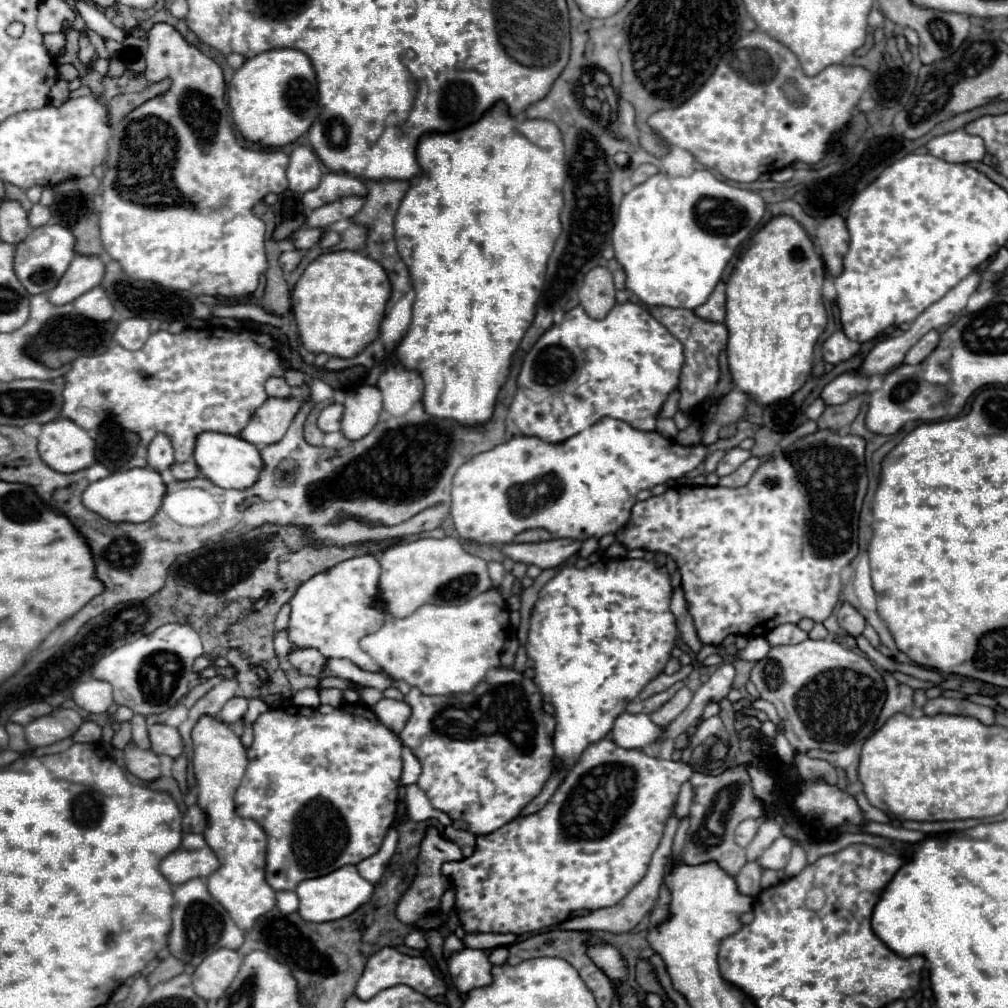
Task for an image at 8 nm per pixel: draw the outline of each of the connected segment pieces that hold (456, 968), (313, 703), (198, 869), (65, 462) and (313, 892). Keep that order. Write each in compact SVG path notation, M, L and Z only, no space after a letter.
M463 948L453 952L447 960L449 974L459 992L469 992L471 988L491 984L491 962L487 960L485 950Z
M315 686L315 688L303 688L303 690L295 692L291 702L293 702L295 706L319 708L319 704L321 704L321 700L319 700L319 686Z
M187 834L181 846L161 862L161 874L171 884L183 884L191 878L207 878L217 868L219 860L207 846L203 834Z
M53 420L43 426L39 436L39 454L43 462L63 474L73 474L93 466L95 440L71 420Z
M343 866L327 876L315 878L315 880L303 880L299 888L295 890L299 896L299 914L305 920L311 922L327 922L327 920L339 920L349 914L353 914L357 908L369 902L373 894L373 884L359 876L355 866Z

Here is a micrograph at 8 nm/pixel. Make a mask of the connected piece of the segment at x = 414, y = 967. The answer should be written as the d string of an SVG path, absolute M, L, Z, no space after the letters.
M381 948L377 954L373 954L369 958L361 980L357 982L357 998L359 1000L371 1000L377 992L391 988L391 986L397 986L397 984L405 984L405 986L413 988L415 992L419 992L427 998L443 996L447 990L445 982L435 976L433 968L429 966L429 962L423 956L407 956L407 954L397 952L395 948Z

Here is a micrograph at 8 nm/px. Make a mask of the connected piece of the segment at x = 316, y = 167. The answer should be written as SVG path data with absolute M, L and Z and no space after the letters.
M297 146L291 152L291 162L287 168L289 190L305 194L319 186L321 176L323 176L323 170L315 152L309 146Z

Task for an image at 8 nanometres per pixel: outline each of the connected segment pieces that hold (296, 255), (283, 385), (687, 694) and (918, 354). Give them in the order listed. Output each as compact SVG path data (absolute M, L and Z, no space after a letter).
M291 250L291 252L283 252L279 258L279 264L283 268L283 272L293 272L301 262L301 252L299 250Z
M271 378L265 384L267 394L273 398L289 398L291 396L291 386L283 378Z
M681 688L667 704L663 704L657 712L651 714L651 720L655 720L655 724L659 724L659 726L667 726L687 708L691 698L693 698L693 692L689 688Z
M937 330L927 332L927 334L907 352L905 364L919 364L919 362L923 362L923 360L935 350L937 342L939 342L939 332L937 332Z

